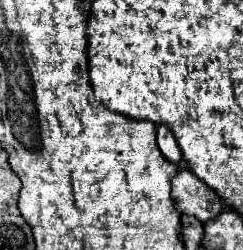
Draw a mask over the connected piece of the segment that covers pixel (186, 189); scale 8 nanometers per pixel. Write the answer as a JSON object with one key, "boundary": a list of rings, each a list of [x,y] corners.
{"boundary":[[[183,169],[173,179],[173,199],[177,210],[187,215],[195,215],[201,223],[207,223],[223,211],[223,203],[213,189],[199,181],[191,171]]]}

